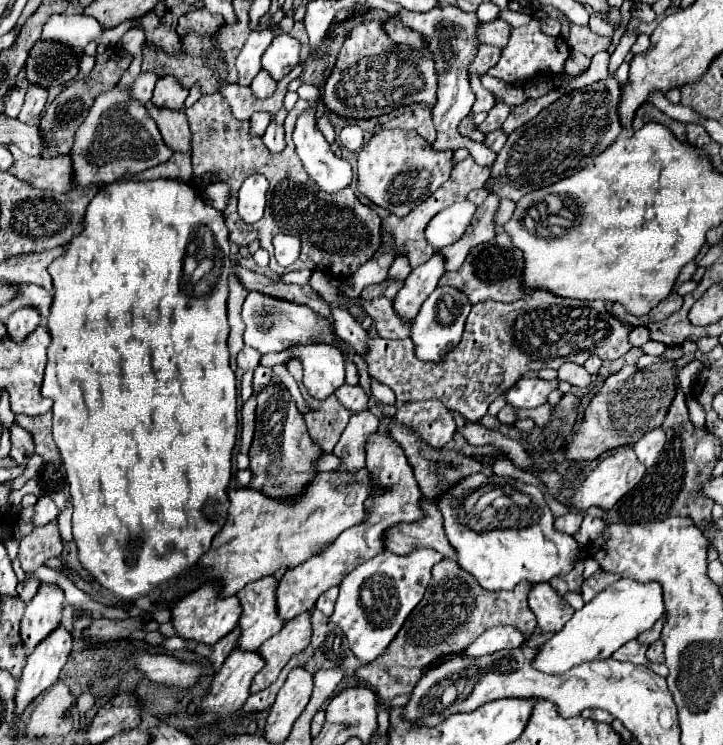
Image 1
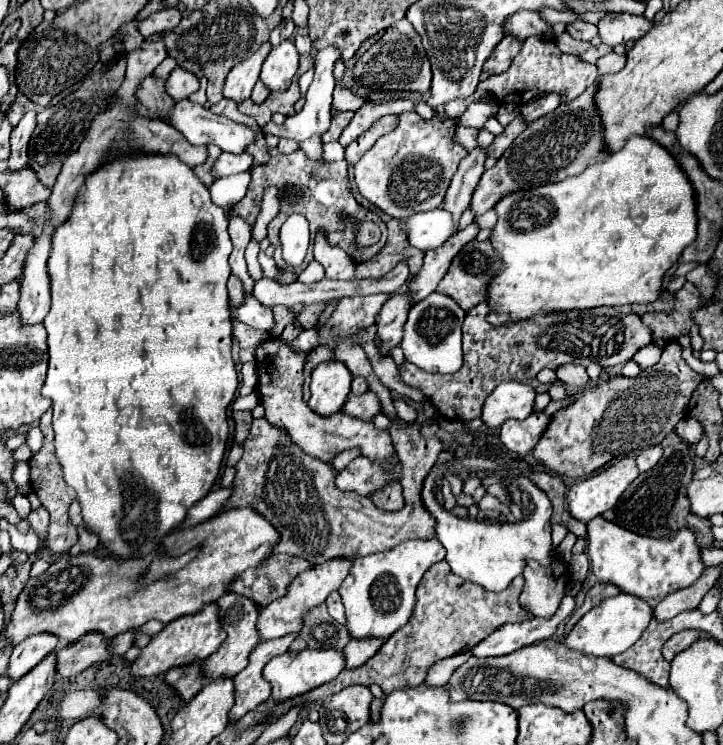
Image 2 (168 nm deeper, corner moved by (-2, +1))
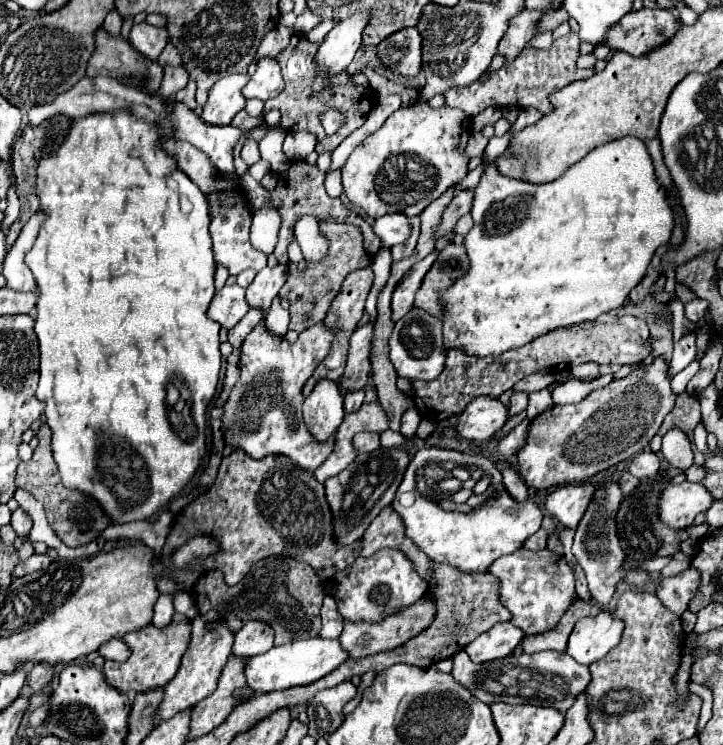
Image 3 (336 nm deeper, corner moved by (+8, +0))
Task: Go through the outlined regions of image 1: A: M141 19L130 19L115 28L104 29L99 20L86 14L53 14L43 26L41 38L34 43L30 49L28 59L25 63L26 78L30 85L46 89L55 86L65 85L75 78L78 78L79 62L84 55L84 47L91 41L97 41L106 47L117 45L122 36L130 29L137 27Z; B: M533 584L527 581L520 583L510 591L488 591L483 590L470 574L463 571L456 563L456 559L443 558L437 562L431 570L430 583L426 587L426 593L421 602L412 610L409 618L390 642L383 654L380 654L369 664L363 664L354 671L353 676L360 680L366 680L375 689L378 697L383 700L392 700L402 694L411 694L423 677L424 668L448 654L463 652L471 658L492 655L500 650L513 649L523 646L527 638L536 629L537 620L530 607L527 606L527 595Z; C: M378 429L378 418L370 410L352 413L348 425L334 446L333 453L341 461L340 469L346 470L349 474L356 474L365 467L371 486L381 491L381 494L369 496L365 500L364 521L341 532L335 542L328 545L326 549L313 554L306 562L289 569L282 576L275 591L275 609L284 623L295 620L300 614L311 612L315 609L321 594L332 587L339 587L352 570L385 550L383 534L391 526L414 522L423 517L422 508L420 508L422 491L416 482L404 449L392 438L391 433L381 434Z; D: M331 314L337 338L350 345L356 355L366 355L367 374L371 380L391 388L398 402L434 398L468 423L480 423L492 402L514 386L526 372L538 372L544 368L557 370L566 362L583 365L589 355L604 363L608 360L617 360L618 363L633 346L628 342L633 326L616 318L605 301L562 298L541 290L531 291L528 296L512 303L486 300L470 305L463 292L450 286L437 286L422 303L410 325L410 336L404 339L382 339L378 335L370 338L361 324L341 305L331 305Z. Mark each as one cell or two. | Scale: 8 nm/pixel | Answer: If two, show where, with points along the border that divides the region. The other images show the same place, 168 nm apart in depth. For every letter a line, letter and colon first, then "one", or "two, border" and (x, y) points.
A: two, border (41, 37), (64, 42), (80, 57)
B: two, border (527, 637), (513, 625), (494, 625), (481, 633), (465, 651)
C: two, border (377, 430), (374, 430), (365, 440), (365, 466)
D: two, border (471, 305), (460, 340), (441, 362), (435, 364), (419, 360), (414, 355), (409, 337)

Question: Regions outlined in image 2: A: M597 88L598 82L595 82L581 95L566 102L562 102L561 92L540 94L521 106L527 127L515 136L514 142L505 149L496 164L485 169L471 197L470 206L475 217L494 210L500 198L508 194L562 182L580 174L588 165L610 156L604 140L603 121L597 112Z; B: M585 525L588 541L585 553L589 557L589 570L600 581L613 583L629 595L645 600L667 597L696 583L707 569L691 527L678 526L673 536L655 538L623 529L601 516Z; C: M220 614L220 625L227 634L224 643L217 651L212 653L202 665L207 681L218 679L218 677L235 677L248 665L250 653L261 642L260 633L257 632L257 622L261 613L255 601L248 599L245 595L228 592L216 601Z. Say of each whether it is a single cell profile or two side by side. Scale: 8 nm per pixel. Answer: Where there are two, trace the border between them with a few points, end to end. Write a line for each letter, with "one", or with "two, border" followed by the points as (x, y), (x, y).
A: two, border (561, 101), (550, 112), (544, 113), (527, 124)
B: one
C: one

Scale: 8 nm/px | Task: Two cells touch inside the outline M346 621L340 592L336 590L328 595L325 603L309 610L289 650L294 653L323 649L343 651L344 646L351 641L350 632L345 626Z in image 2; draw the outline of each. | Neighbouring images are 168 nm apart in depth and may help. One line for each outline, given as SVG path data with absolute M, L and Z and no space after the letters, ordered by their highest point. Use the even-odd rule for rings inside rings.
M337 590L330 593L326 598L325 604L327 606L328 614L330 614L333 620L338 621L341 625L345 625L345 608L341 600L340 592Z
M325 603L309 610L303 620L300 632L289 650L294 653L305 650L336 649L343 651L351 641L351 635L345 625L333 620L328 614Z

